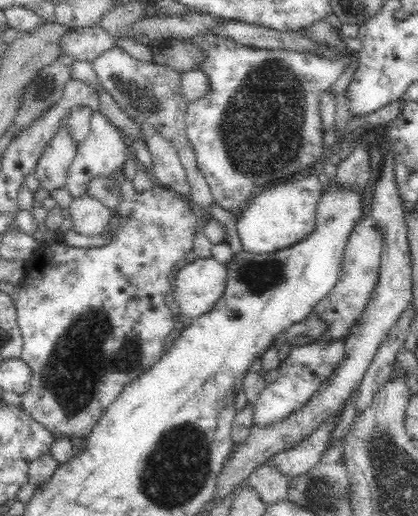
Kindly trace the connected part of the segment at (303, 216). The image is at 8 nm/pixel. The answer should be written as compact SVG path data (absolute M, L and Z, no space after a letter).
M313 172L304 174L301 180L263 188L259 196L255 195L239 214L237 214L237 230L243 243L243 249L253 254L269 254L302 241L316 229L316 212L322 185Z

